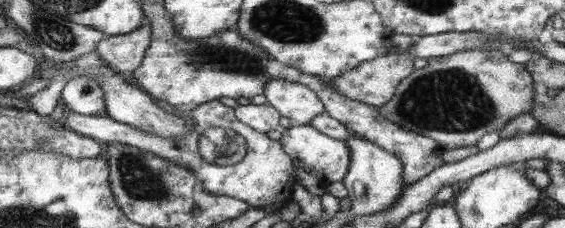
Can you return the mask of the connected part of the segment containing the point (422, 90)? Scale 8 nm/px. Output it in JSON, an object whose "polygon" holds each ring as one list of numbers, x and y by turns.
{"polygon":[[505,49,466,50,431,58,425,68,416,68,379,113,411,132,433,137,447,149,475,146,487,132,506,128,511,119,532,112,534,84,525,63,511,62]]}

